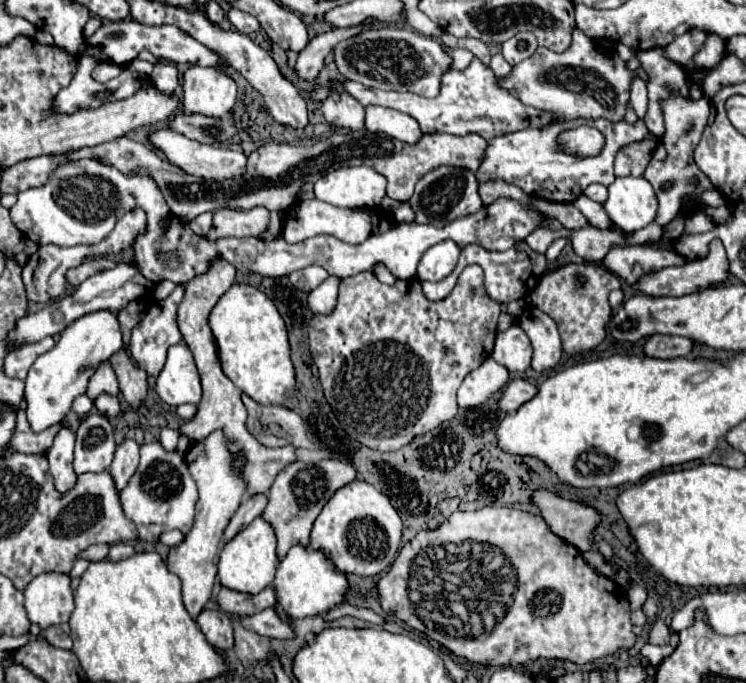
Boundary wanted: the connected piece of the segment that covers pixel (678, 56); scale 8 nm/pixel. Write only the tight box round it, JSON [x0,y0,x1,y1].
[664,29,710,91]

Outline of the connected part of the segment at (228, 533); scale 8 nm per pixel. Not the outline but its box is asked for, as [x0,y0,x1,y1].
[222,495,266,545]

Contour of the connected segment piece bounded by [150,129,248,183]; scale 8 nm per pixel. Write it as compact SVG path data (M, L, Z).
M160 129L160 131L154 131L150 135L150 141L166 153L166 157L170 159L170 163L178 165L182 171L186 171L188 175L194 175L194 177L202 177L202 179L212 179L212 181L228 181L228 179L240 179L244 173L246 173L246 161L248 157L242 153L242 151L236 151L236 149L226 149L226 147L220 147L220 145L204 145L204 143L198 143L198 141L192 141L176 131L168 131L168 129Z

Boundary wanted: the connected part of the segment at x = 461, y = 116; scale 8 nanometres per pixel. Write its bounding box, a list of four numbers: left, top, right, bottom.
[338,59,554,139]

